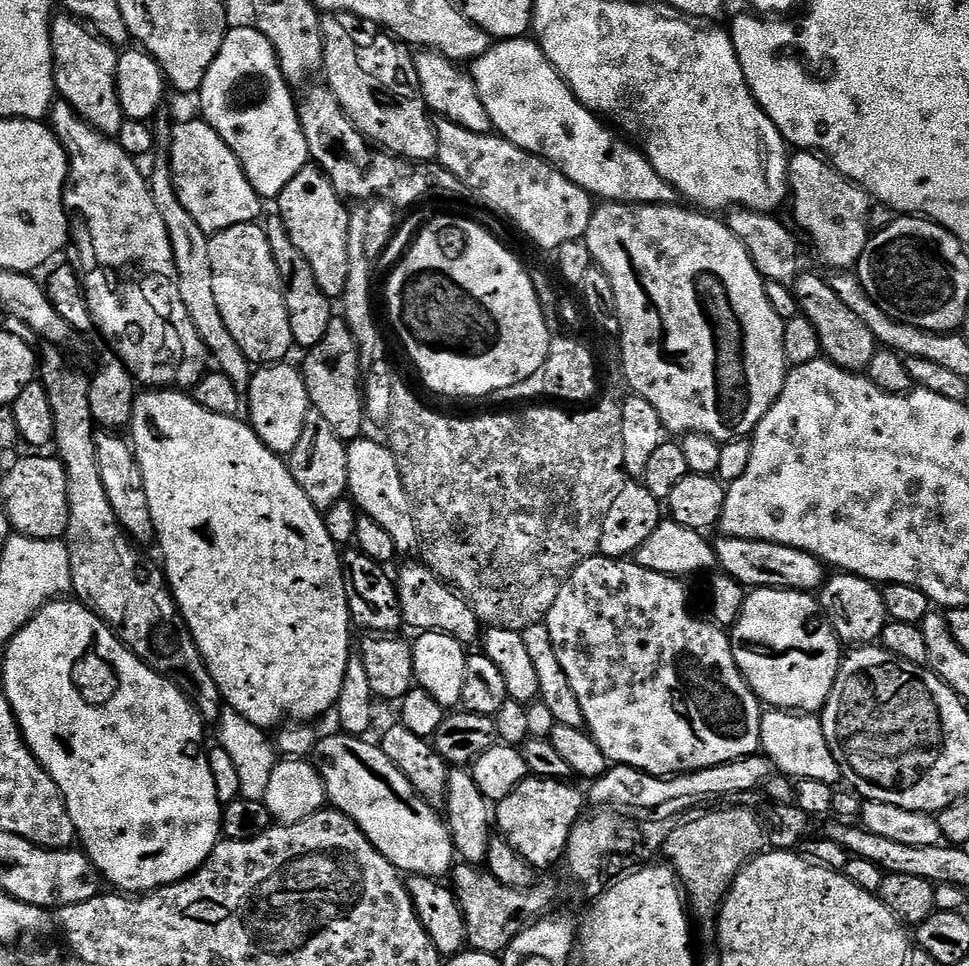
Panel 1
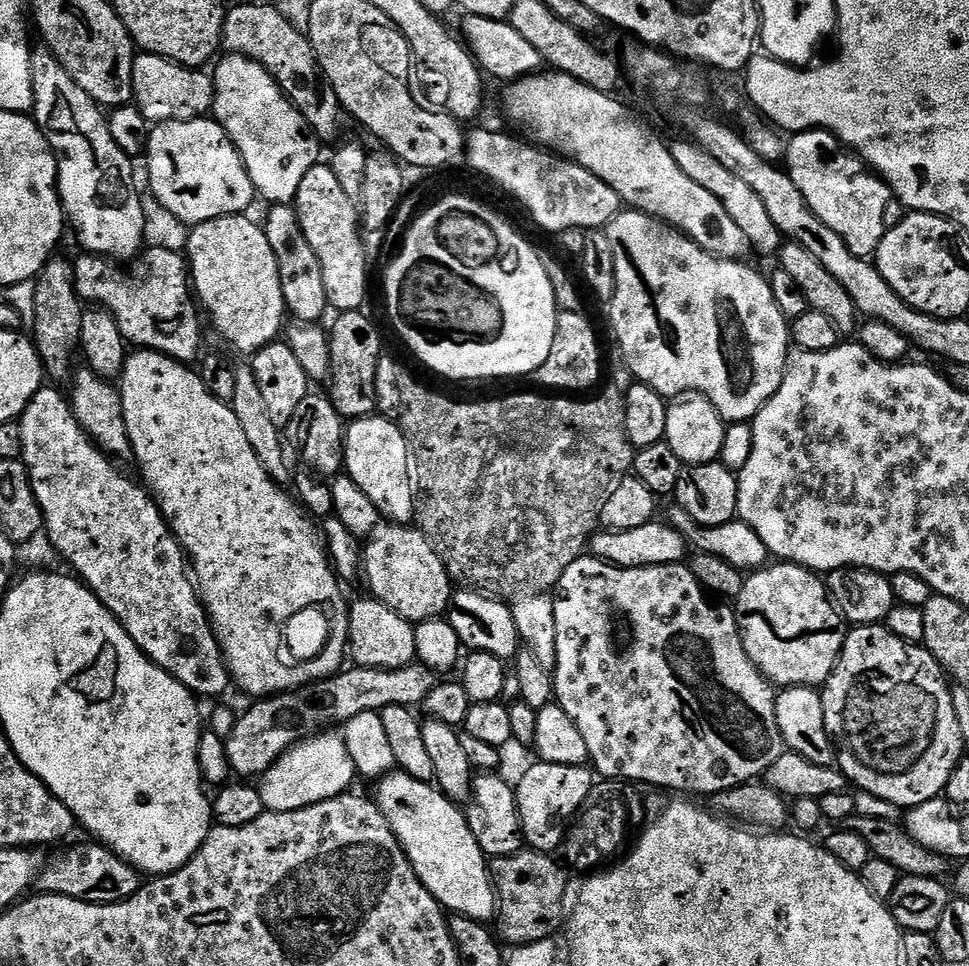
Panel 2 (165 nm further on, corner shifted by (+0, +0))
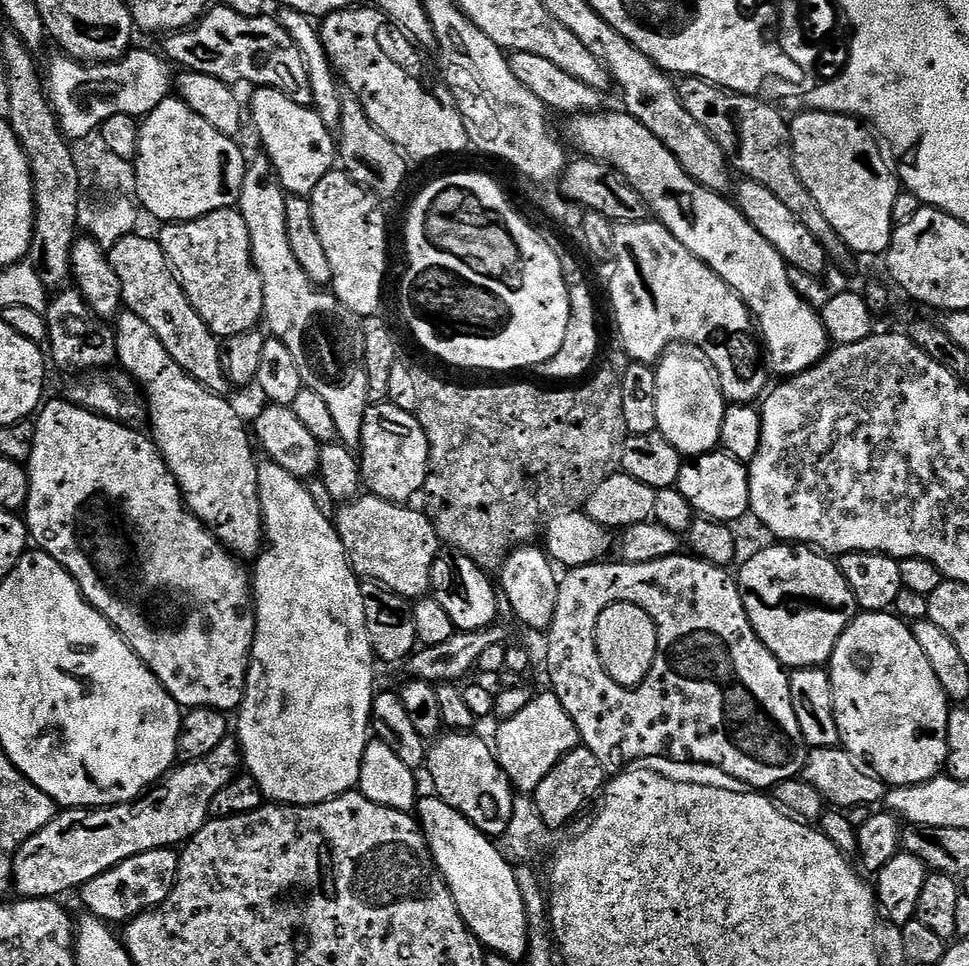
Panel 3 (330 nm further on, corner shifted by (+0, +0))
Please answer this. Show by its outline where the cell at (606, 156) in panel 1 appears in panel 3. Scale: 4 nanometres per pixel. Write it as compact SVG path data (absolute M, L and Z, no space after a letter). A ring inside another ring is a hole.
M623 110L604 111L573 115L569 119L572 121L568 124L567 143L572 143L581 157L602 160L624 176L644 200L647 211L656 215L653 217L658 223L740 295L758 329L766 353L767 371L780 376L776 378L797 376L828 355L830 341L820 313L794 294L788 278L789 267L782 254L750 226L731 199L694 182L694 178L682 170L674 154L670 154L638 118Z

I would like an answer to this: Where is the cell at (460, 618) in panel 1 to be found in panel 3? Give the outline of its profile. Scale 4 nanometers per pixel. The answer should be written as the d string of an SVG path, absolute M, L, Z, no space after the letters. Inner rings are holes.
M361 494L354 500L341 503L334 512L336 533L346 550L352 571L357 577L388 588L409 602L423 597L427 593L424 591L432 588L432 564L442 548L442 541L436 535L436 525L423 511L420 512L415 512L412 506L392 504L371 494Z

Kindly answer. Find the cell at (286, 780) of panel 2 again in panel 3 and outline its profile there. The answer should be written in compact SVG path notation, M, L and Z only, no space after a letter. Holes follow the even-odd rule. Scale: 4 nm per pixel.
M267 458L261 459L257 463L258 470L258 494L260 495L260 512L264 516L264 535L266 537L266 547L255 557L256 569L253 567L250 572L250 583L252 585L252 599L256 610L256 633L252 639L252 655L248 665L248 680L244 683L244 701L241 702L238 715L240 717L234 720L234 735L240 746L240 755L242 757L243 767L246 769L247 775L254 778L254 782L260 787L260 792L265 798L265 801L275 802L278 804L295 804L303 806L305 804L321 804L327 800L335 800L337 796L345 796L347 792L353 791L359 785L360 771L362 770L362 754L366 750L370 739L370 725L373 723L372 718L372 697L374 695L374 687L372 688L372 664L374 665L374 657L372 655L372 647L370 646L370 638L366 630L366 616L364 614L364 600L360 597L361 581L358 579L355 572L352 571L352 565L348 563L348 555L342 546L340 536L336 533L335 523L329 517L326 517L318 510L318 506L314 506L314 498L310 498L308 486L305 481L300 480L294 474L290 474L286 470L282 470L282 466L278 466L273 460Z

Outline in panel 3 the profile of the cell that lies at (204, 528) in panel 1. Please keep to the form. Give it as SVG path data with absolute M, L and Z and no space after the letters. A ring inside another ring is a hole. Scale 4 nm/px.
M127 310L121 311L114 320L116 333L116 359L119 367L127 372L140 386L146 401L146 420L152 423L150 439L159 450L172 477L180 487L189 512L216 537L219 543L237 557L255 557L265 543L264 516L260 512L260 495L258 494L258 463L250 432L244 429L240 416L224 401L223 395L203 388L192 376L187 376L170 358L166 346L138 314Z

